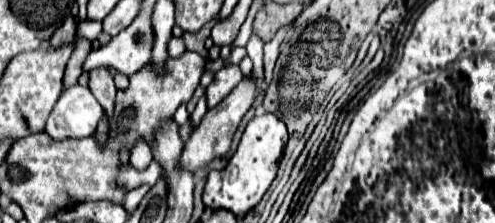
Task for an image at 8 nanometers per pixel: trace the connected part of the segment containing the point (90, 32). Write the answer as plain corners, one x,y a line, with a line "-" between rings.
87,19
87,21
81,21
81,23
79,23
79,29
77,29
77,33
93,41
93,39
97,39
97,37
99,37
102,30
102,22
89,21
89,19

